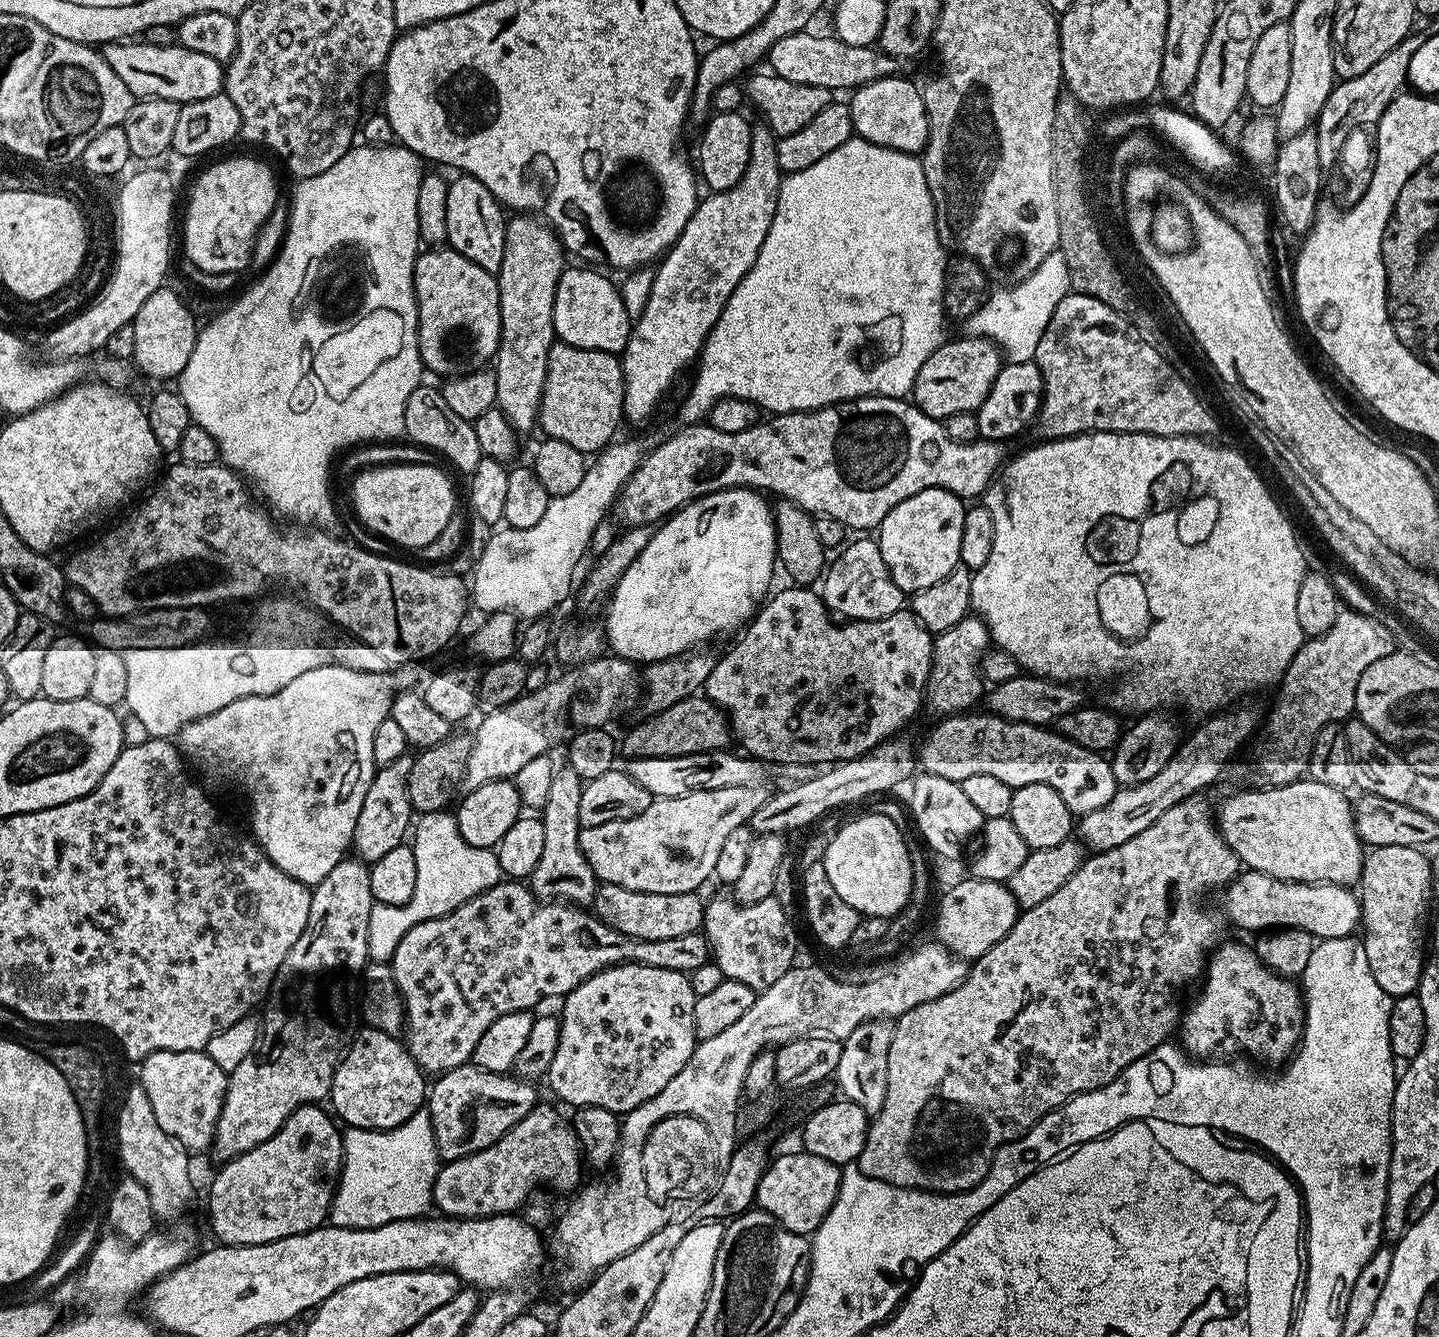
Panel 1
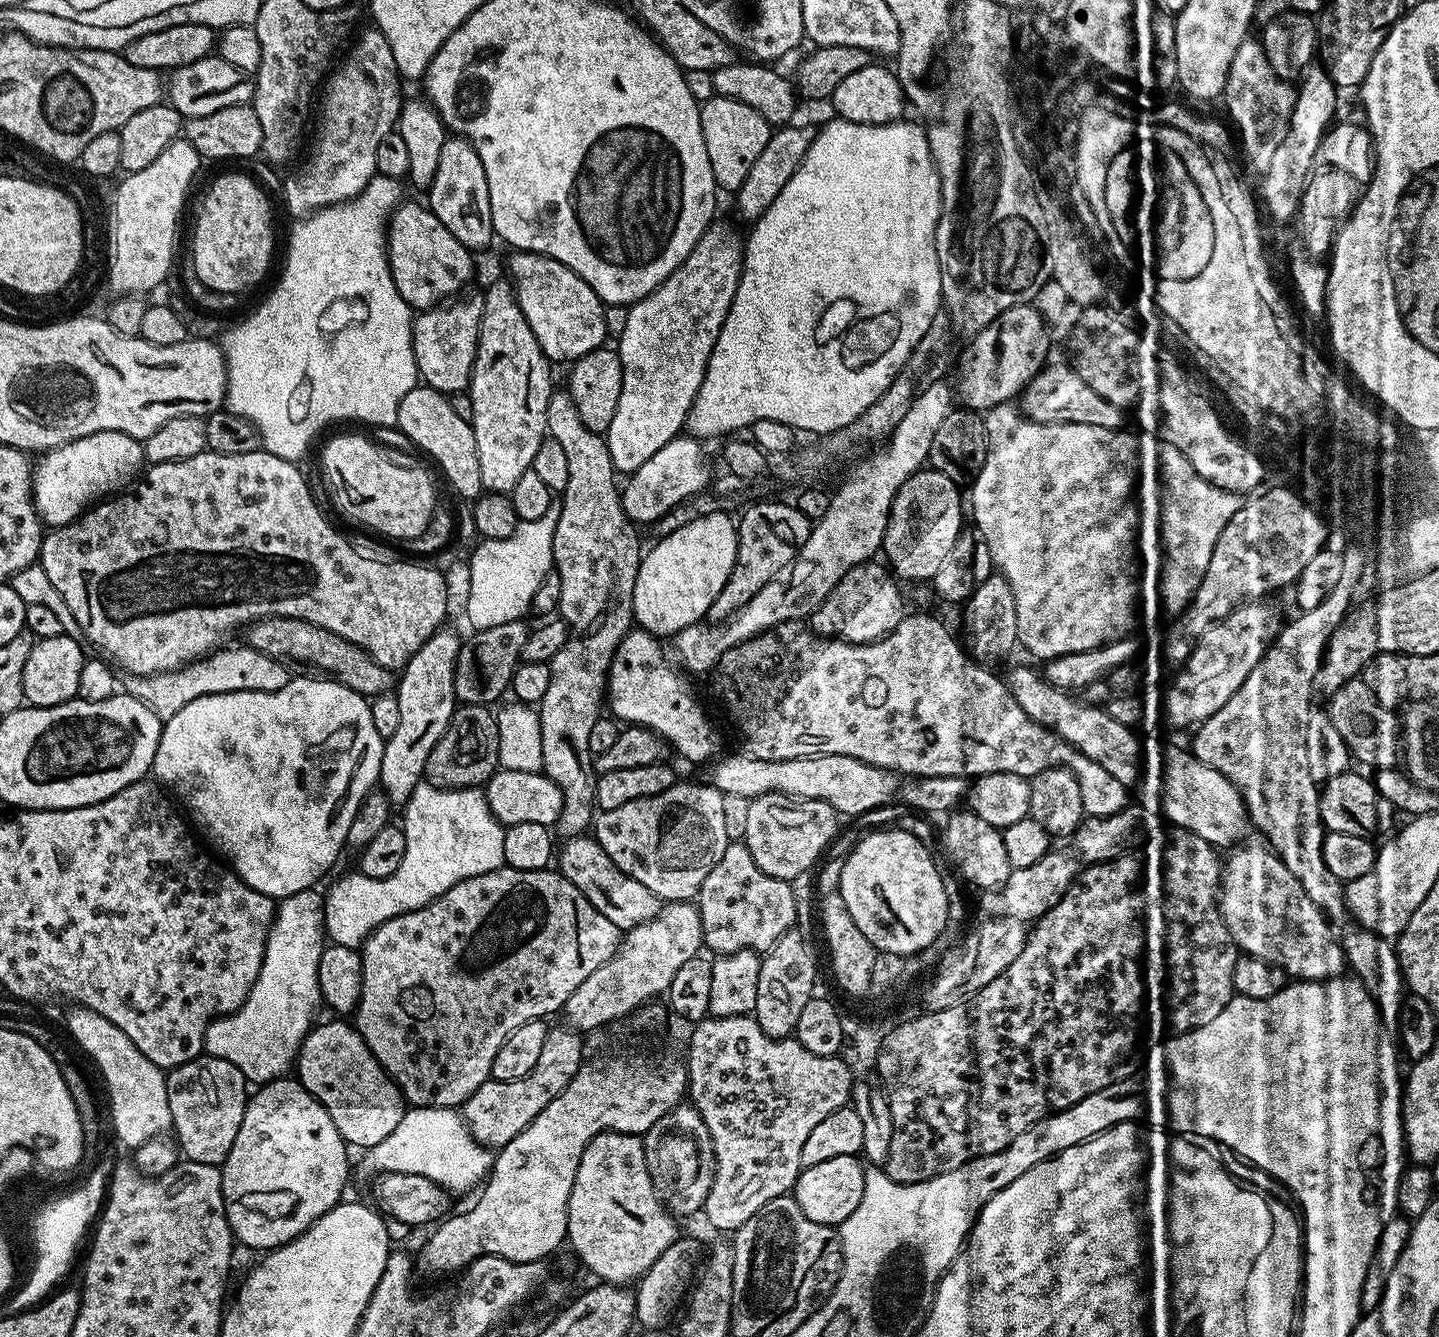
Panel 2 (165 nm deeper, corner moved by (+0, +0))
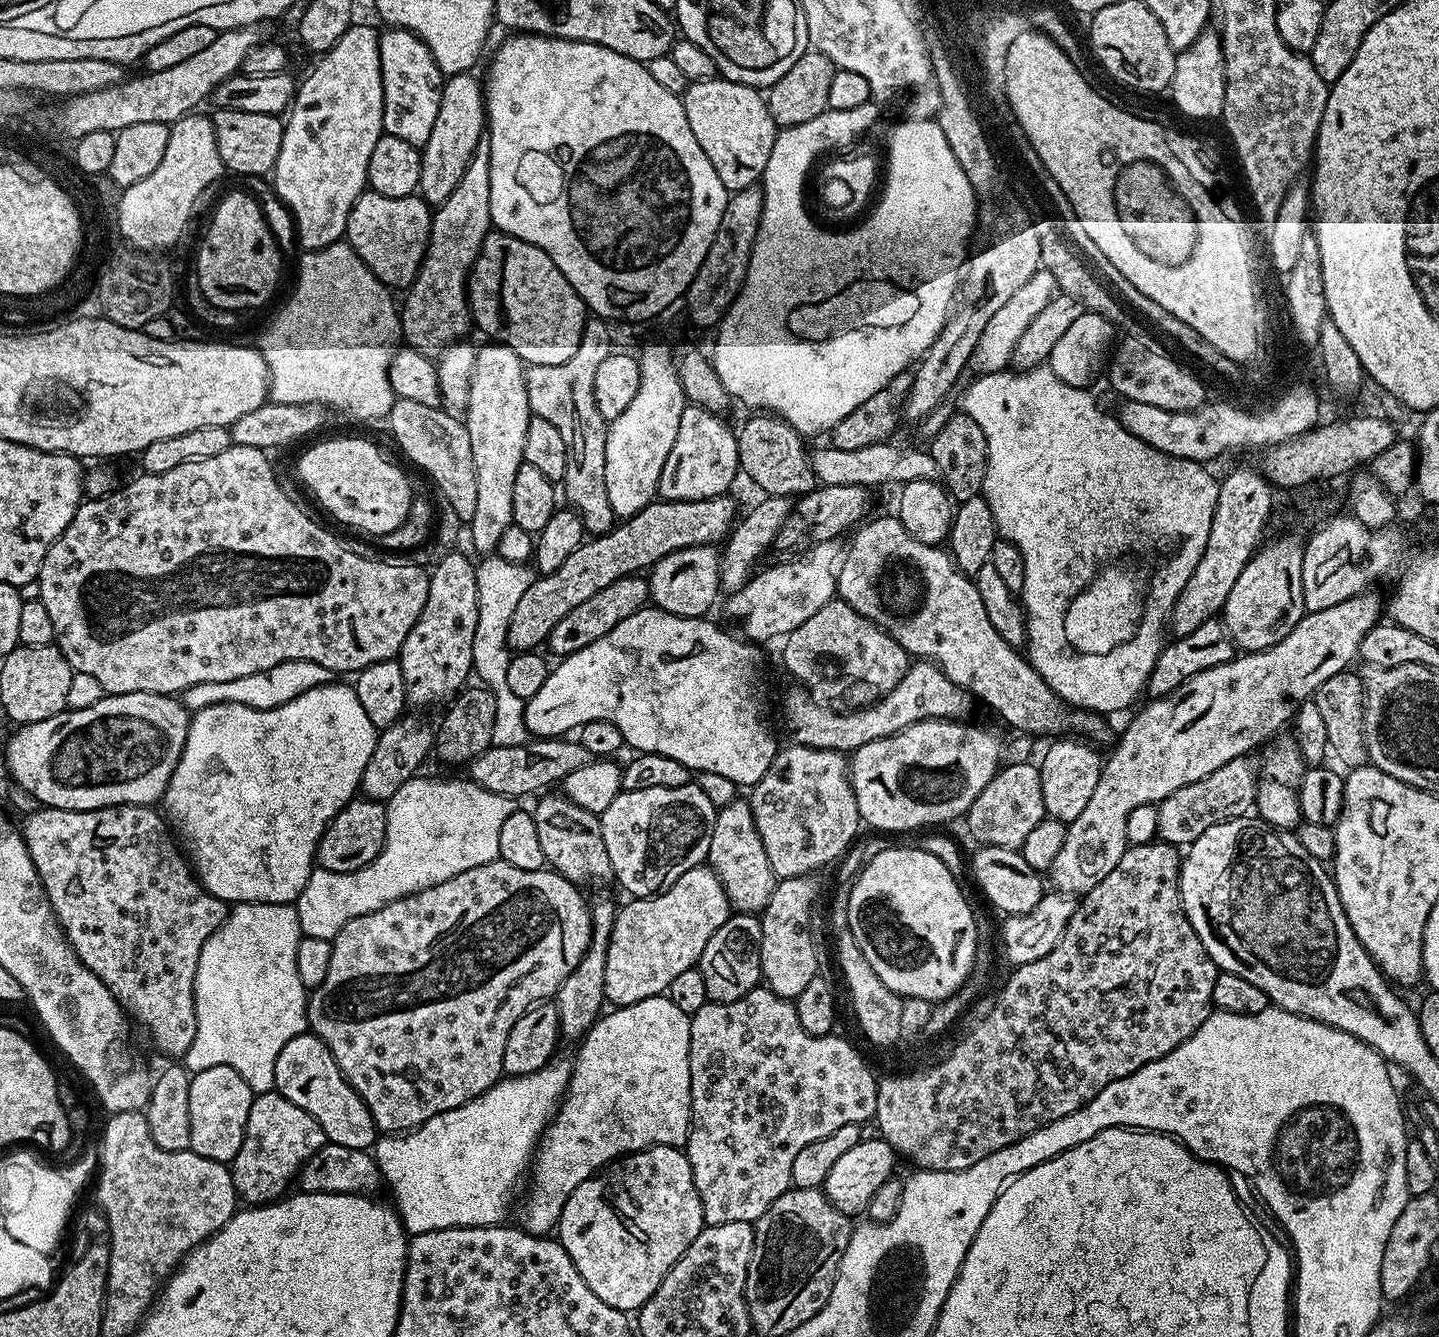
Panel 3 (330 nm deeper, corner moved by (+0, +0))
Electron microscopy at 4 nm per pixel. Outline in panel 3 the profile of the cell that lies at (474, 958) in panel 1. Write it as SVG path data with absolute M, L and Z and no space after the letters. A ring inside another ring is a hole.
M499 859L486 862L486 866L474 866L474 870L466 870L413 896L398 898L377 912L350 918L350 922L338 930L336 937L331 940L330 970L326 970L322 986L311 989L308 998L308 1027L317 1038L323 1040L330 1054L334 1054L340 1073L366 1102L381 1133L400 1134L419 1128L430 1118L478 1098L501 1079L506 1038L510 1038L514 1022L518 1022L528 1008L551 1001L574 966L578 966L588 952L588 943L592 940L592 912L584 905L580 892L577 885L555 870L518 870L518 866L510 866L510 862Z

